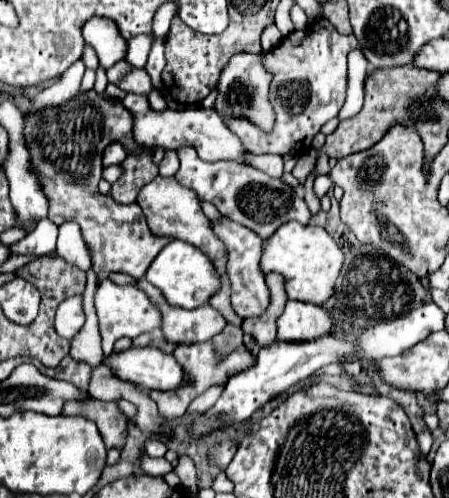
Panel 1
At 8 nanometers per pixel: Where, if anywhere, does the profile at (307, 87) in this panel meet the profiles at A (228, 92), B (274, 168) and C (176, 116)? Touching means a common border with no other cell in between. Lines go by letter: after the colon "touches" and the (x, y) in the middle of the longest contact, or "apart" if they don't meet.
A: touches (267, 98)
B: touches (266, 153)
C: touches (236, 135)

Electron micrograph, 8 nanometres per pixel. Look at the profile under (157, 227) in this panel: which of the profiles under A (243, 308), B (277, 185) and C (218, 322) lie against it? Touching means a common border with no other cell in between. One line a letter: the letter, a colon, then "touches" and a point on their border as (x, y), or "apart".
A: touches (225, 270)
B: touches (187, 187)
C: touches (219, 310)

